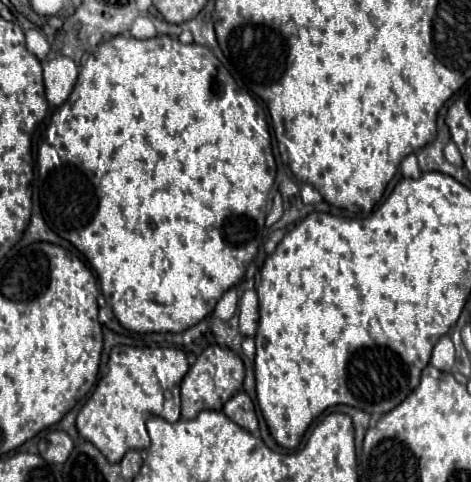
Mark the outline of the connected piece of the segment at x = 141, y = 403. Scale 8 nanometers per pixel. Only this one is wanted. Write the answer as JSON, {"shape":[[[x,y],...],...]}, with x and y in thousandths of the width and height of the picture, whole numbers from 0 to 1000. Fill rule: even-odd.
{"shape":[[[246,716],[234,732],[229,778],[212,786],[191,828],[166,857],[166,898],[200,919],[229,956],[251,961],[276,932],[310,932],[318,907],[310,894],[310,869],[348,853],[352,820],[365,820],[378,840],[382,795],[399,770],[399,745],[391,728],[365,722],[268,720]]]}

